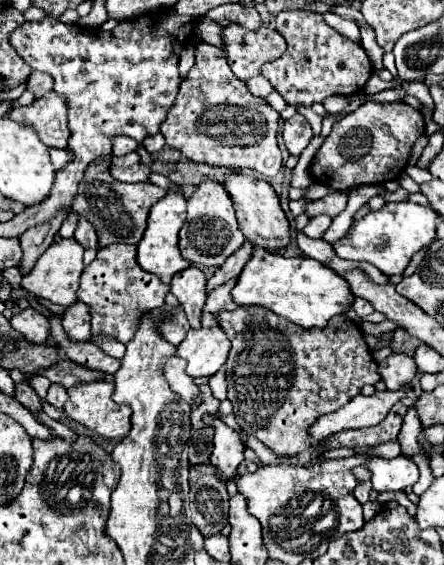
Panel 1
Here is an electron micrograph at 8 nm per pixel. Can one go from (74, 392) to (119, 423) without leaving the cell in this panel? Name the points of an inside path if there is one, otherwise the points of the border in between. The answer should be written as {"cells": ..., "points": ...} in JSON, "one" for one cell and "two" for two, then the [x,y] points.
{"cells":"one","points":[[99,419]]}

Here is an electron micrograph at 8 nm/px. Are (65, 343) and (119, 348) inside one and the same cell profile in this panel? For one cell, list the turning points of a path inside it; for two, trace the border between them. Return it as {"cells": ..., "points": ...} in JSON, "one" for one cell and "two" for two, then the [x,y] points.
{"cells":"two","points":[[91,340],[93,341],[93,343],[96,343],[101,349],[103,349],[103,351],[107,355],[109,355],[109,357],[120,360]]}

